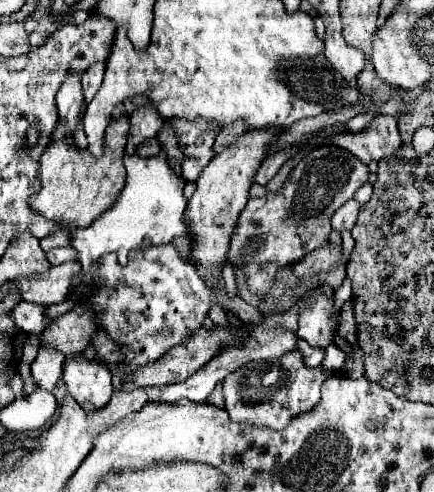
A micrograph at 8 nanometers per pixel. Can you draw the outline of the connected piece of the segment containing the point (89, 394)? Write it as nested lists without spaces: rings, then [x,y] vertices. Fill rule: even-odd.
[[[70,353],[62,365],[62,381],[66,391],[86,411],[100,409],[110,401],[112,375],[108,367],[96,359],[86,359],[82,353]]]

